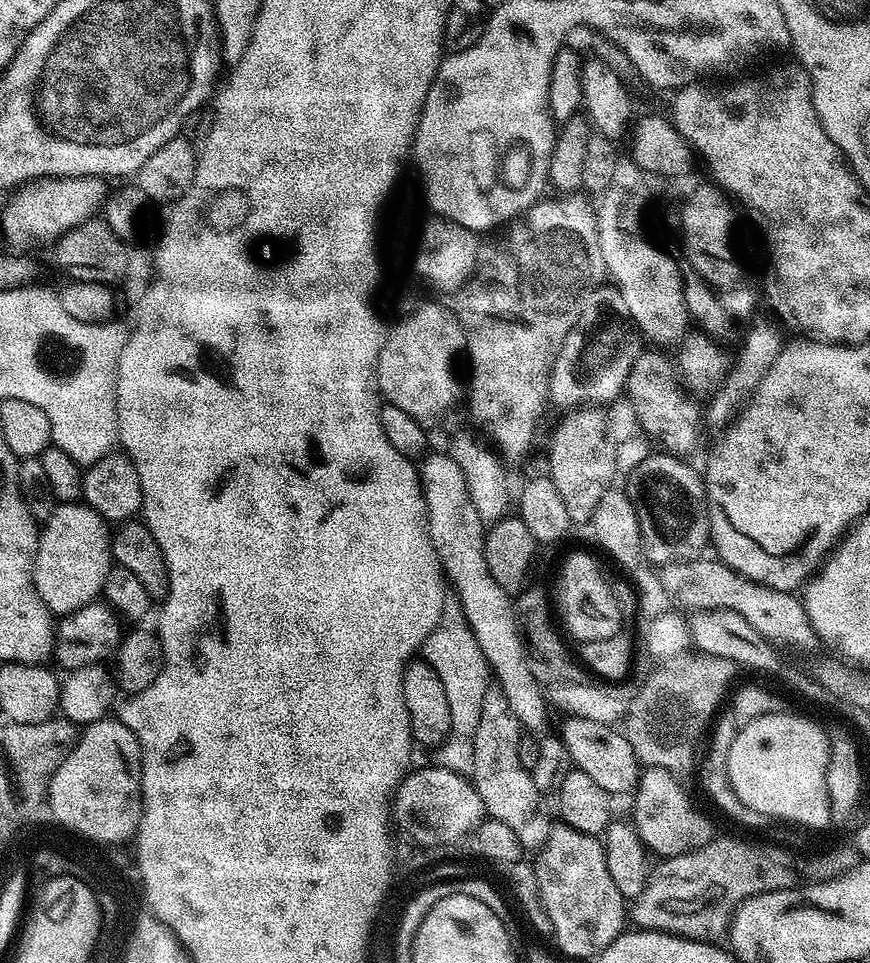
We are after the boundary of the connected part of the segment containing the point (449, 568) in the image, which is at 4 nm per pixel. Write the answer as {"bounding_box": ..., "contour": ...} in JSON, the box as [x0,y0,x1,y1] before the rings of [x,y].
{"bounding_box":[418,451,548,734],"contour":[[[445,451],[427,453],[421,459],[418,471],[427,506],[428,533],[439,556],[441,571],[456,592],[456,602],[486,658],[495,683],[496,680],[500,683],[498,691],[505,696],[521,729],[532,734],[543,733],[548,724],[548,710],[544,706],[546,696],[540,693],[543,692],[542,685],[536,681],[534,674],[530,674],[528,654],[524,638],[520,635],[518,612],[513,599],[496,583],[486,565],[486,524],[470,498],[465,475],[456,460]]]}

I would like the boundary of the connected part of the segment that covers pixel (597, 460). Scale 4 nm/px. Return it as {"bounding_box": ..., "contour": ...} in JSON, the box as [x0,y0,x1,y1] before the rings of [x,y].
{"bounding_box":[547,406,618,525],"contour":[[[576,406],[560,420],[560,425],[552,432],[552,445],[548,448],[548,468],[547,475],[552,477],[554,486],[558,486],[558,494],[562,494],[562,502],[566,502],[566,514],[570,514],[573,525],[587,525],[594,514],[594,506],[598,506],[598,501],[602,494],[606,494],[608,489],[613,487],[615,476],[618,476],[618,469],[615,462],[615,452],[617,441],[612,440],[608,433],[608,416],[600,406]]]}

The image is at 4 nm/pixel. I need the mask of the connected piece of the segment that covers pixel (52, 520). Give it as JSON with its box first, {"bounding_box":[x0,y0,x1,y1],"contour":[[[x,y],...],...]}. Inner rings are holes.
{"bounding_box":[32,502,114,618],"contour":[[[60,502],[57,503],[55,510],[50,514],[48,520],[43,521],[42,527],[40,528],[40,544],[36,547],[36,561],[32,567],[32,581],[36,587],[36,593],[42,598],[42,602],[48,608],[49,612],[52,613],[53,617],[61,618],[70,615],[72,612],[82,610],[87,604],[93,603],[103,593],[104,583],[106,578],[110,574],[110,570],[114,566],[112,559],[112,550],[110,547],[110,524],[109,521],[103,520],[92,508],[89,508],[87,504],[83,502]]]}

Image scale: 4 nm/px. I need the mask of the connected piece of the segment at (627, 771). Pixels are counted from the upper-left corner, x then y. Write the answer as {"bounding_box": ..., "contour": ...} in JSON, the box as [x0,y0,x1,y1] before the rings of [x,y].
{"bounding_box":[558,716,642,794],"contour":[[[568,716],[565,721],[558,729],[558,735],[564,741],[573,765],[579,771],[590,774],[590,778],[594,778],[594,782],[598,782],[598,786],[602,786],[602,790],[610,794],[631,793],[639,781],[642,765],[636,759],[634,750],[630,750],[630,742],[625,738],[623,731],[610,724],[590,722],[577,716]]]}

